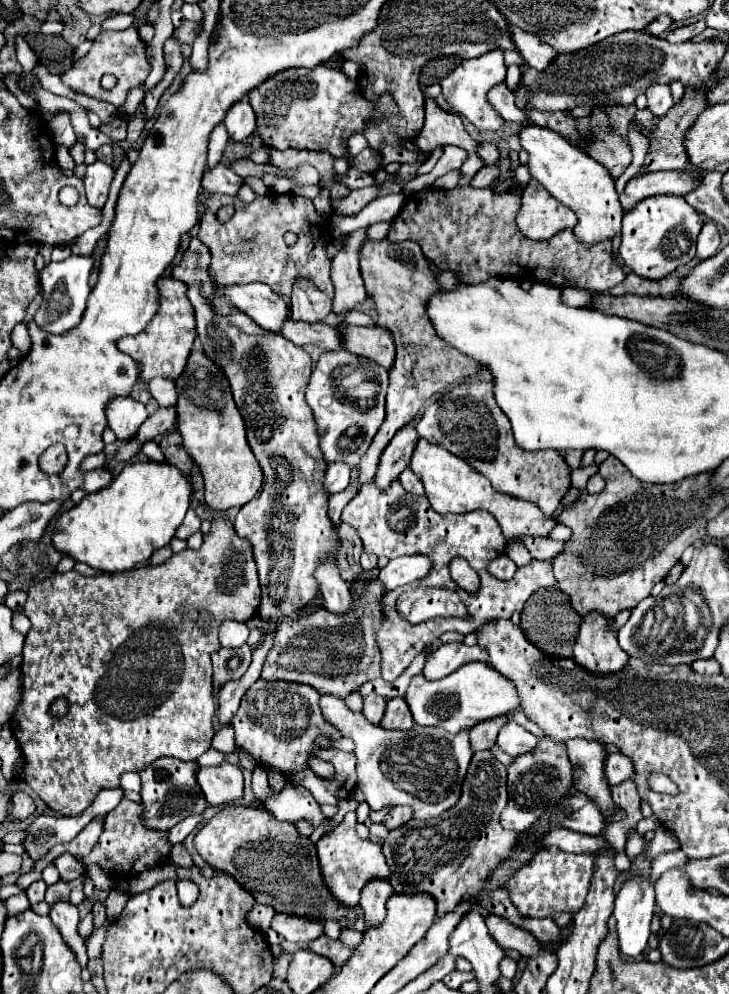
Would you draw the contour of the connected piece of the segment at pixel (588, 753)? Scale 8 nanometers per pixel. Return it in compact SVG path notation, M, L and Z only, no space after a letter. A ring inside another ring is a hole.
M574 739L566 741L568 757L576 773L576 791L584 793L590 801L594 801L600 811L606 815L606 827L614 821L622 821L626 817L624 809L612 801L610 783L604 775L606 765L606 749L604 743L592 739Z

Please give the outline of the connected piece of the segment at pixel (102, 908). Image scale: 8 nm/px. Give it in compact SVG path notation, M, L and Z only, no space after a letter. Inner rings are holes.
M96 901L92 905L92 915L94 915L94 929L98 929L106 921L106 905L102 901Z

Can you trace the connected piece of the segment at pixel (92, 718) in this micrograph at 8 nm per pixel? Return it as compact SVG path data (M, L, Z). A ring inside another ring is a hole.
M226 517L212 519L212 529L208 535L204 535L204 543L198 551L184 549L180 553L174 553L166 563L162 565L142 565L128 573L100 573L100 575L80 575L78 571L68 573L54 573L52 577L34 583L28 589L26 599L26 615L32 621L32 627L26 635L24 643L24 659L22 659L22 703L20 709L12 715L10 727L16 737L16 741L22 747L24 759L26 759L26 783L36 791L36 795L56 813L60 815L80 815L102 789L114 789L120 783L120 775L124 771L142 771L146 765L156 761L158 757L176 757L182 761L196 761L206 749L210 749L210 741L214 737L212 719L216 713L216 705L212 699L212 665L210 655L218 651L218 627L226 619L236 619L246 623L256 615L260 607L260 583L258 583L258 571L256 561L252 553L252 545L248 539L240 537L234 531L234 525ZM66 697L70 703L70 711L64 719L54 719L48 713L48 707L54 699Z

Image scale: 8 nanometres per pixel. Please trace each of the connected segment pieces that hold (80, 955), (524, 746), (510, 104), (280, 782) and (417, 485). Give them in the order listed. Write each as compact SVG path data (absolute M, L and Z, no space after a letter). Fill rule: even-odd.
M58 899L56 903L50 905L50 919L52 923L60 929L64 941L68 941L68 947L76 953L76 959L80 961L82 967L86 967L88 957L86 957L86 947L84 947L84 939L78 935L76 927L80 921L78 915L78 907L72 905L66 899Z
M512 719L508 721L508 725L504 725L504 727L500 729L498 741L496 741L496 745L498 745L504 753L508 753L508 755L512 755L512 757L522 755L522 753L528 753L536 743L538 743L538 739L536 739L530 731L526 731L526 729L520 727L518 723L514 723Z
M506 81L494 85L494 87L488 91L488 103L490 103L506 121L514 121L514 123L524 123L524 121L526 121L526 113L520 113L520 109L516 109L514 93L506 87Z
M266 767L266 773L268 773L268 781L270 781L270 785L276 789L276 791L280 791L288 781L284 779L284 775L280 773L280 771L276 771L276 769L270 769L270 767Z
M412 469L402 471L402 475L398 477L398 481L402 483L402 487L404 487L406 491L410 491L410 493L414 493L414 495L424 495L424 485L422 485L420 477L416 477L416 475L412 473Z

